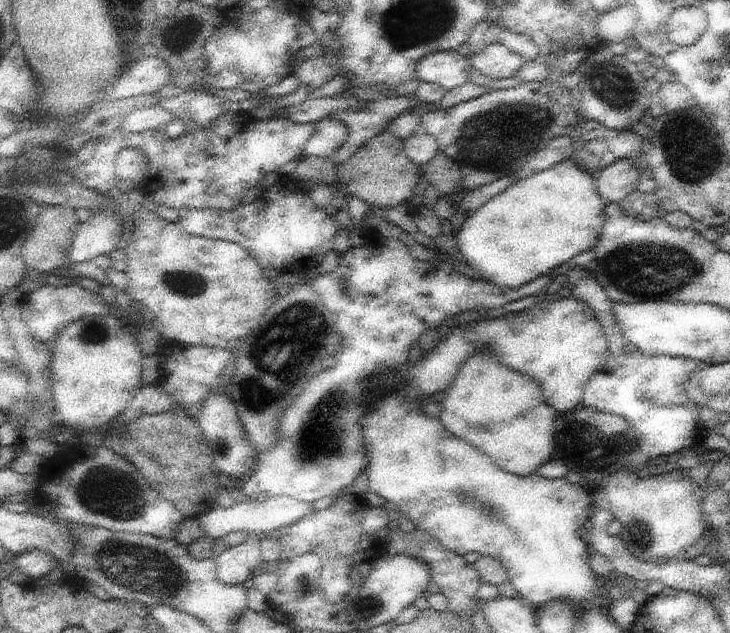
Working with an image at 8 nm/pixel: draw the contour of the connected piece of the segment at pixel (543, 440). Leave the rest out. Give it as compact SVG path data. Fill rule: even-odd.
M486 350L486 352L474 352L464 362L458 378L445 392L439 418L454 436L485 452L502 470L516 476L530 476L530 474L536 474L538 468L548 464L554 456L554 450L556 450L554 434L556 434L556 419L559 415L557 410L550 404L546 404L543 399L538 380L512 370L509 366L502 364L496 358L496 354Z

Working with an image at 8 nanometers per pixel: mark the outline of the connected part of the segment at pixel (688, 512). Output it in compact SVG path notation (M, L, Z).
M628 467L611 474L600 485L603 504L609 509L613 517L620 521L622 537L626 548L640 560L668 560L681 559L686 556L686 551L693 547L702 534L710 528L711 519L702 508L702 501L706 496L706 488L695 484L688 472L683 469L673 469L658 475L651 475L648 478L639 478L637 472L632 472Z

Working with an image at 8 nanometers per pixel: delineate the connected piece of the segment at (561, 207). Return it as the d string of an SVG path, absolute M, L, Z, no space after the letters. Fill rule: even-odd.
M575 157L521 179L465 218L462 229L455 236L458 248L468 264L480 272L480 280L500 288L520 288L544 274L550 274L556 266L569 263L575 256L592 250L598 244L604 228L606 201L596 182L597 174L582 169Z

